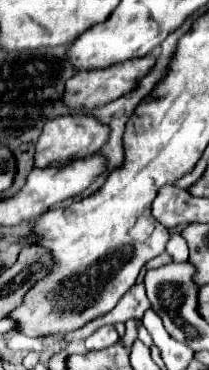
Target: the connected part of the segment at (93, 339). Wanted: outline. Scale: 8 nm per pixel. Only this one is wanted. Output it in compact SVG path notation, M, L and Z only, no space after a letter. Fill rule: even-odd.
M103 326L85 340L85 348L87 350L101 350L101 348L115 344L117 340L119 340L119 336L117 336L115 326Z

